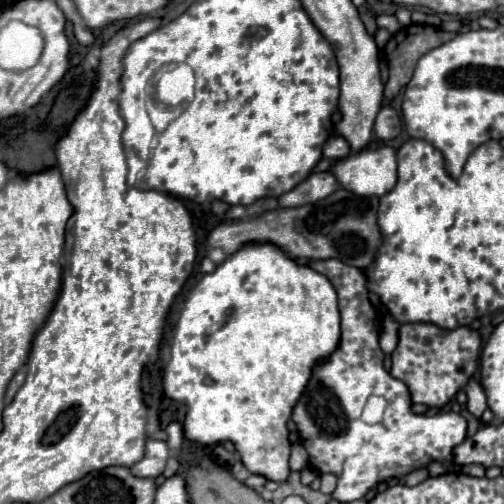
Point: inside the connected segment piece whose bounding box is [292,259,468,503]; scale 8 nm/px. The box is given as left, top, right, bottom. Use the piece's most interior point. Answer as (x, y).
(328, 414)

